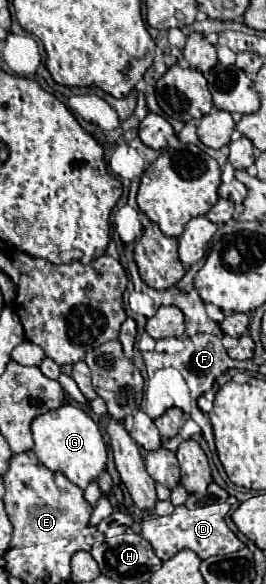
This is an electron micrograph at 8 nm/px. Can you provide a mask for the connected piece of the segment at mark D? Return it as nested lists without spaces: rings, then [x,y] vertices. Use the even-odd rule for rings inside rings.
[[[227,499],[225,503],[215,503],[207,507],[197,507],[197,509],[187,509],[185,505],[175,507],[175,511],[167,517],[153,517],[147,515],[141,521],[141,535],[153,545],[153,551],[161,561],[171,559],[177,555],[181,549],[191,549],[195,551],[201,559],[207,559],[211,555],[227,555],[243,549],[243,541],[227,527],[225,515],[229,507],[235,503],[235,499]]]

